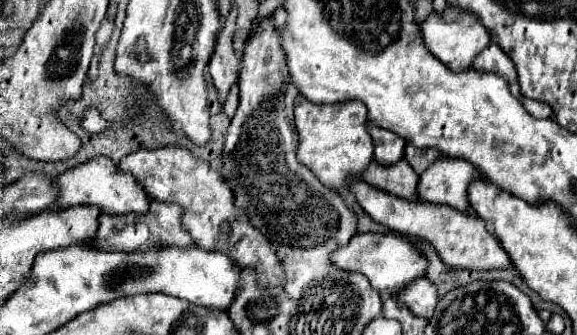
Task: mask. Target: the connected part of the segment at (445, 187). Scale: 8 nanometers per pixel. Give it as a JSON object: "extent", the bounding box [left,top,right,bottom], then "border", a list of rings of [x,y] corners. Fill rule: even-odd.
{"extent":[417,155,479,211],"border":[[[441,155],[419,177],[417,195],[423,201],[443,203],[459,211],[469,209],[467,189],[479,177],[479,171],[465,159]]]}

